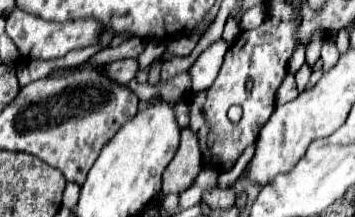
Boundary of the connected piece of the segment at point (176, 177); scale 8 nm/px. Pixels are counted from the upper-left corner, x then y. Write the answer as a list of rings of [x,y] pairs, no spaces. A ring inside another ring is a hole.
[[[182,128],[180,132],[180,148],[170,166],[164,170],[162,176],[162,192],[164,194],[180,194],[184,192],[198,172],[202,170],[202,154],[198,148],[198,138],[190,128]]]

